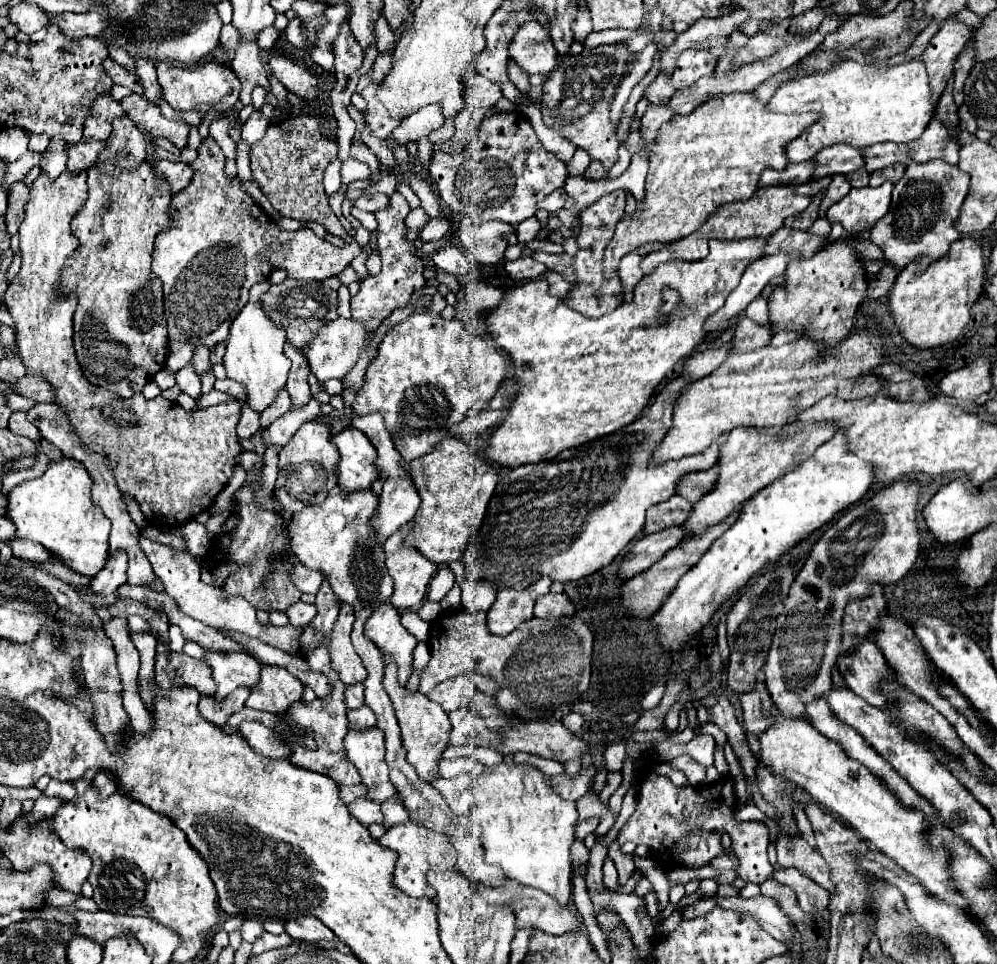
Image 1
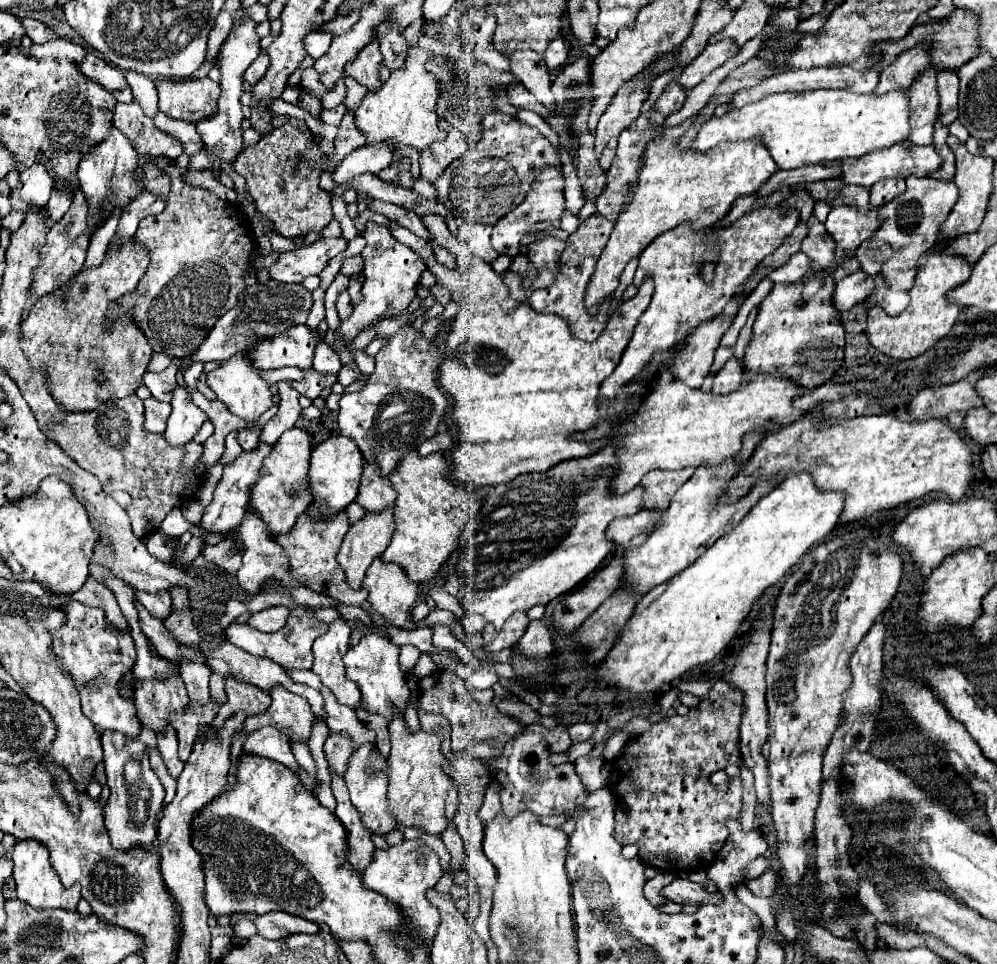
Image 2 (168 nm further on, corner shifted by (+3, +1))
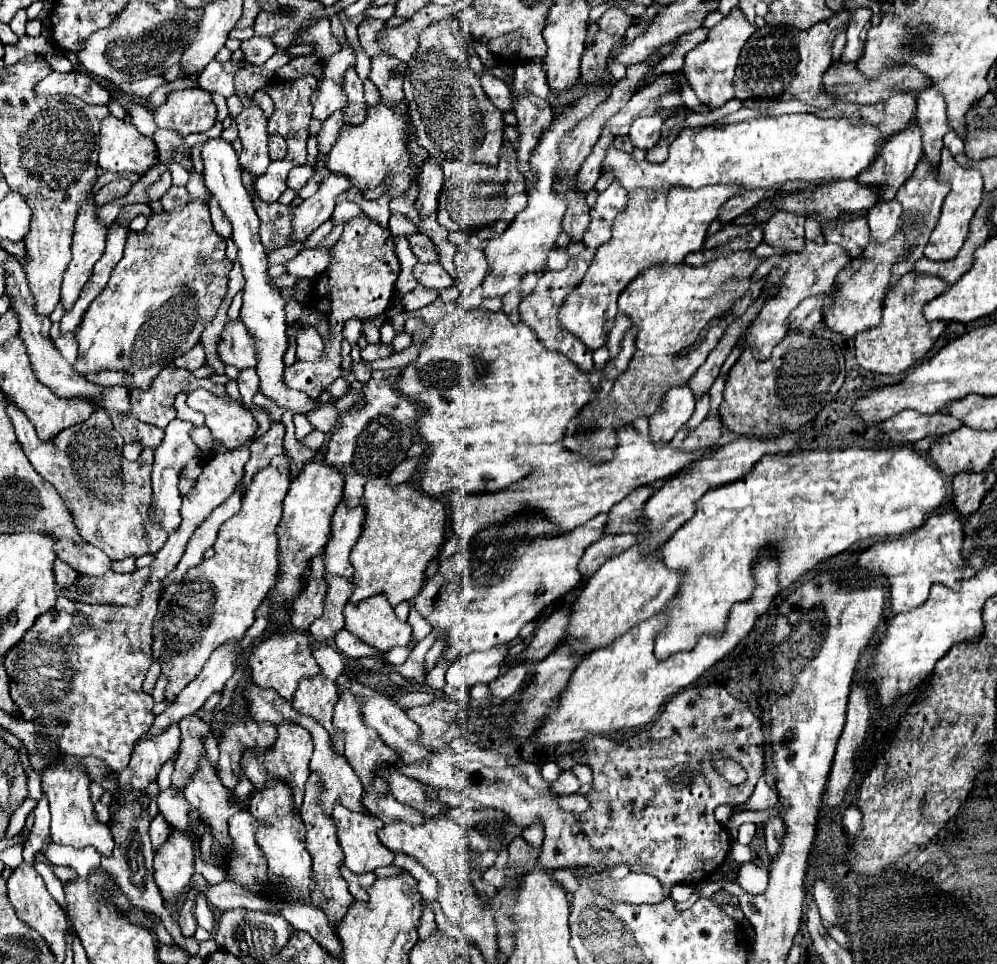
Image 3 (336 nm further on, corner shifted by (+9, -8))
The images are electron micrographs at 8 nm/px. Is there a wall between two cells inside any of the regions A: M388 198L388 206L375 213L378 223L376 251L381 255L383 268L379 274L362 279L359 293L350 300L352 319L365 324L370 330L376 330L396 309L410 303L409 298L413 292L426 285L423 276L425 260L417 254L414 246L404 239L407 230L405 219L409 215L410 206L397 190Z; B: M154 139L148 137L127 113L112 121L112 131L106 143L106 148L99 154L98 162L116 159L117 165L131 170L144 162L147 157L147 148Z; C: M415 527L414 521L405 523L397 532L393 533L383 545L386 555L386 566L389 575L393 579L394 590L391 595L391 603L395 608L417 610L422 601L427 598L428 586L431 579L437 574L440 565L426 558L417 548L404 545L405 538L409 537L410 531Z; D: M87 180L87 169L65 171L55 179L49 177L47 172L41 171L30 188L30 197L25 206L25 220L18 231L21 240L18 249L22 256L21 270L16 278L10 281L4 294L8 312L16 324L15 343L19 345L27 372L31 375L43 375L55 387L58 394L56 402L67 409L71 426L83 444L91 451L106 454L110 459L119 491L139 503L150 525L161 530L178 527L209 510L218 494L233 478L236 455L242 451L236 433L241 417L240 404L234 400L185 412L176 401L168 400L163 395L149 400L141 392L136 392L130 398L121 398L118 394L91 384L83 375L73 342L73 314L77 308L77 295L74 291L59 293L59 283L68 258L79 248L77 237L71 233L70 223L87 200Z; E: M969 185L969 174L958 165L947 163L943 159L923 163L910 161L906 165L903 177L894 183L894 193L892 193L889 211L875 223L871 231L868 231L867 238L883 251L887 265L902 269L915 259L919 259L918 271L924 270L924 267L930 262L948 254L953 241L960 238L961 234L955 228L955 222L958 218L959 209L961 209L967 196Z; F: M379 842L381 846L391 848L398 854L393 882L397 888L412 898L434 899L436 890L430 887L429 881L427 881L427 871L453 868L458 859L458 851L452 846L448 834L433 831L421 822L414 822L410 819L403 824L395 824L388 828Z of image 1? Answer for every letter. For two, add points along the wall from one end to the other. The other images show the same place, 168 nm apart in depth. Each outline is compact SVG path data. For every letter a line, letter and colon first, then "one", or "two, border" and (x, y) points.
A: one
B: one
C: one
D: one
E: one
F: one

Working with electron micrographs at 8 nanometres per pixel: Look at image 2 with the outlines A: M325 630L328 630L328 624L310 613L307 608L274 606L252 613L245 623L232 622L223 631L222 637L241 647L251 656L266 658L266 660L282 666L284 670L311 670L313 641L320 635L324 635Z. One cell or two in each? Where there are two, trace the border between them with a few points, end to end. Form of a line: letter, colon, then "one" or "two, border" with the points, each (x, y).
A: two, border (290, 608), (284, 623), (272, 632), (263, 632), (245, 623)

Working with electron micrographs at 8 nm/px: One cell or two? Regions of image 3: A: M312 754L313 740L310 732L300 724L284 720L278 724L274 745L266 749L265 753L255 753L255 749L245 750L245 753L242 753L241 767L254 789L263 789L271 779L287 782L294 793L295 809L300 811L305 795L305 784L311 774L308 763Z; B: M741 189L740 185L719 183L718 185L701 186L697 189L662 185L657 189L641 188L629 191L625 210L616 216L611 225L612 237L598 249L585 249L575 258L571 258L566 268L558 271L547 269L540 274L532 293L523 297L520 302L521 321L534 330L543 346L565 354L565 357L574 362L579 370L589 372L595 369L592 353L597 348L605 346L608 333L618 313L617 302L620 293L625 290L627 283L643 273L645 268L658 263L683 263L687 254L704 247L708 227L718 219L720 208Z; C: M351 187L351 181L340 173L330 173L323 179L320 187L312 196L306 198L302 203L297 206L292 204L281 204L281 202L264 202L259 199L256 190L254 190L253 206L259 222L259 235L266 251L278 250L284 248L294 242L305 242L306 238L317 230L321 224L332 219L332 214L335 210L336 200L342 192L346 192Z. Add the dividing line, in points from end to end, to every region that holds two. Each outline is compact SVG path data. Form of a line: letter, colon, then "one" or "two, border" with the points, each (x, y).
A: one
B: two, border (595, 249), (585, 274), (569, 292), (558, 309), (558, 323), (592, 351)
C: two, border (295, 207), (292, 210), (291, 217), (291, 236), (295, 241)

